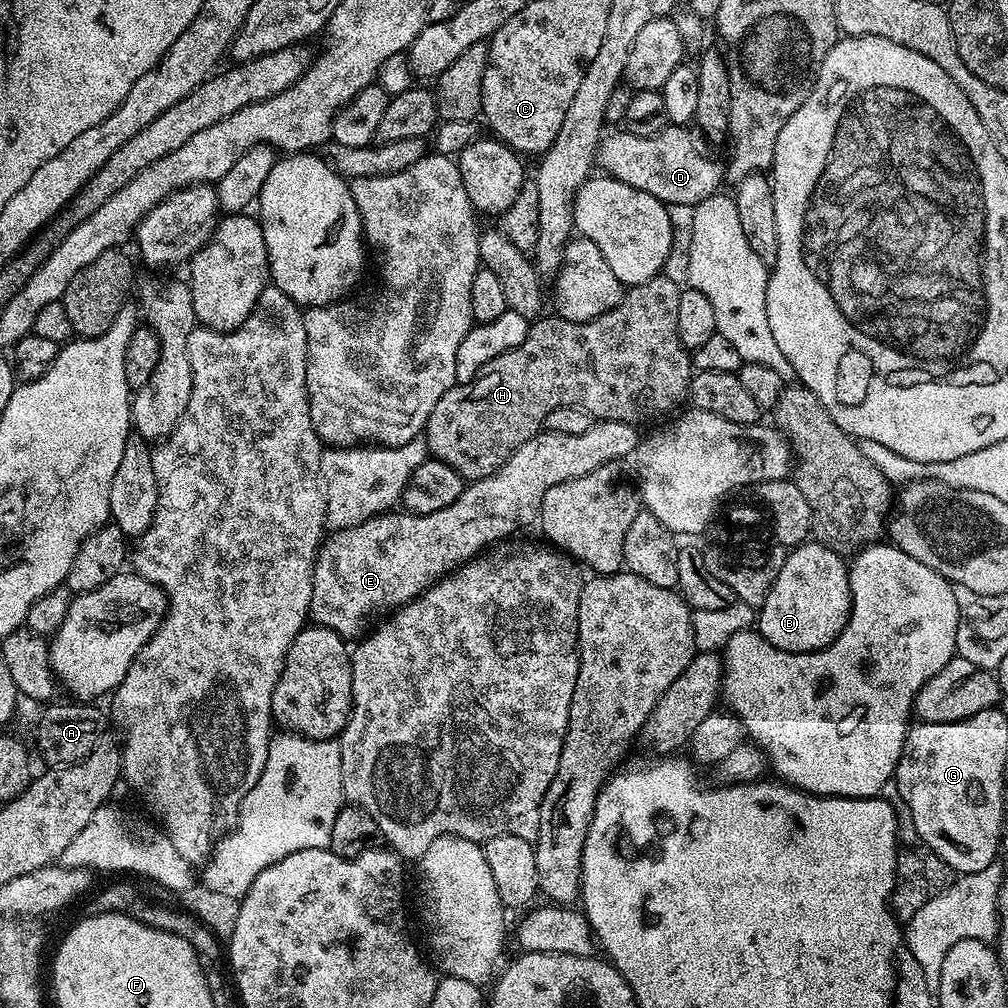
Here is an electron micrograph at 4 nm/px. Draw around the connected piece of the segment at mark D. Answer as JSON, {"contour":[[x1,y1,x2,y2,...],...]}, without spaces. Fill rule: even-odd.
{"contour":[[669,126,650,138,623,130,609,131,596,149,596,164,601,173,626,182,626,186,634,186,634,190,642,190,666,205,695,206,718,192,726,168,721,161,719,164,708,156,700,156,700,148,688,131,684,126]]}

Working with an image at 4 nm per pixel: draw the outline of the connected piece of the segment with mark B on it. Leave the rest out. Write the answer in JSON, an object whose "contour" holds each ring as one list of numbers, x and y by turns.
{"contour":[[805,542,791,549,787,553,788,556,784,560,781,568,775,569,776,577,770,586,770,594,766,594,764,604,758,610,758,631,762,638,766,638,766,642,770,642,774,646,778,646,778,650,786,650,787,652,818,652,821,648,830,646,838,638,838,634,842,634,842,630,848,621,848,615,852,612,852,591,850,590,850,582,848,581,849,565,843,560,841,553,835,548,830,548,826,544,819,542]]}

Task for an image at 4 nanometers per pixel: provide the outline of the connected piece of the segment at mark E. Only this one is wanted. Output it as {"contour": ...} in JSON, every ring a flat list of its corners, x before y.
{"contour":[[596,420,590,426,590,430,585,430,583,434,554,434,547,430,537,432,534,438,530,438,522,446,518,446,518,450,514,450,514,454,510,454,510,458,505,462,493,476,487,476,481,480,473,480,465,487,462,494,458,494,458,498,454,502,450,502,450,506,446,506,442,510,434,510,434,514,416,515,415,512,407,510,389,510,380,513,370,519,362,522,360,525,350,526,340,531,333,531,330,538,325,539,321,543,320,550,316,554,316,569,312,572,312,610,310,620,312,624,321,624,323,628,329,628,345,638,351,636,359,637,365,631,367,626,367,616,372,616,375,612,380,612,383,608,389,610,399,609,401,606,408,604,411,600,423,594,427,588,432,587,445,576,457,571,461,566,468,564,477,559,481,555,483,548,488,548,491,544,496,544,499,540,504,540,507,536,515,534,519,528,524,528,527,524,535,525,537,523,540,507,542,506,542,498,546,498,546,490,550,490,554,486,558,486,562,482,570,482,574,478,582,478,582,474,590,474,590,470,598,470,598,466,609,464,615,460,621,462,627,461,637,451,638,445,642,439,637,425,627,424,626,422,614,422,613,420]]}

